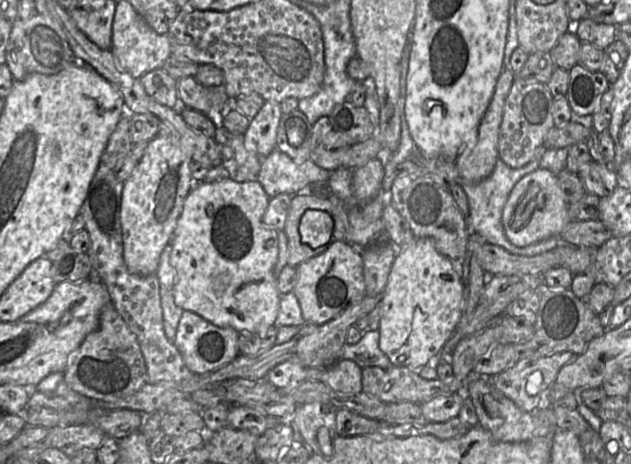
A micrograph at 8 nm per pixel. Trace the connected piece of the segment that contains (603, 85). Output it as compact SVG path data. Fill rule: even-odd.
M579 63L569 73L567 99L574 115L576 118L593 116L611 84L602 72L591 71Z

